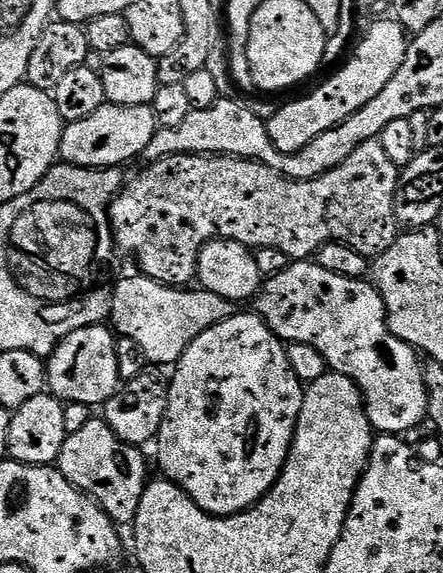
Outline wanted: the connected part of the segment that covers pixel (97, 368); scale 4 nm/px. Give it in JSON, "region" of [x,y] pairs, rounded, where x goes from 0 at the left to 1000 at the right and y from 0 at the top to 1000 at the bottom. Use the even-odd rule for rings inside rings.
{"region":[[[235,565],[199,567],[151,585],[106,627],[108,684],[140,702],[228,710],[257,693],[275,670],[264,588],[257,576]]]}

